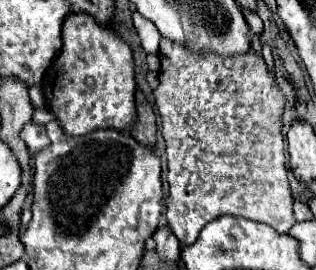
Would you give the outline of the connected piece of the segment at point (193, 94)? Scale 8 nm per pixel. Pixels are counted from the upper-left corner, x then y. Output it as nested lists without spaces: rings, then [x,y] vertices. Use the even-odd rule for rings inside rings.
[[[162,39],[160,41],[160,85],[154,91],[156,97],[156,105],[162,117],[162,135],[166,141],[166,155],[168,155],[168,183],[170,183],[170,197],[166,201],[166,217],[168,217],[168,227],[172,229],[172,233],[178,237],[178,241],[182,245],[192,245],[198,239],[198,233],[202,231],[202,227],[210,221],[214,221],[216,217],[222,215],[236,215],[236,217],[246,217],[252,221],[260,221],[266,223],[270,227],[274,227],[280,233],[288,233],[288,229],[296,223],[294,215],[292,215],[292,193],[290,193],[290,185],[286,179],[286,167],[284,167],[284,137],[280,133],[282,129],[282,107],[284,107],[284,97],[278,91],[276,79],[266,71],[266,63],[262,59],[262,55],[254,55],[252,49],[244,55],[236,55],[236,57],[218,57],[218,55],[198,55],[190,53],[184,45],[172,43]]]

